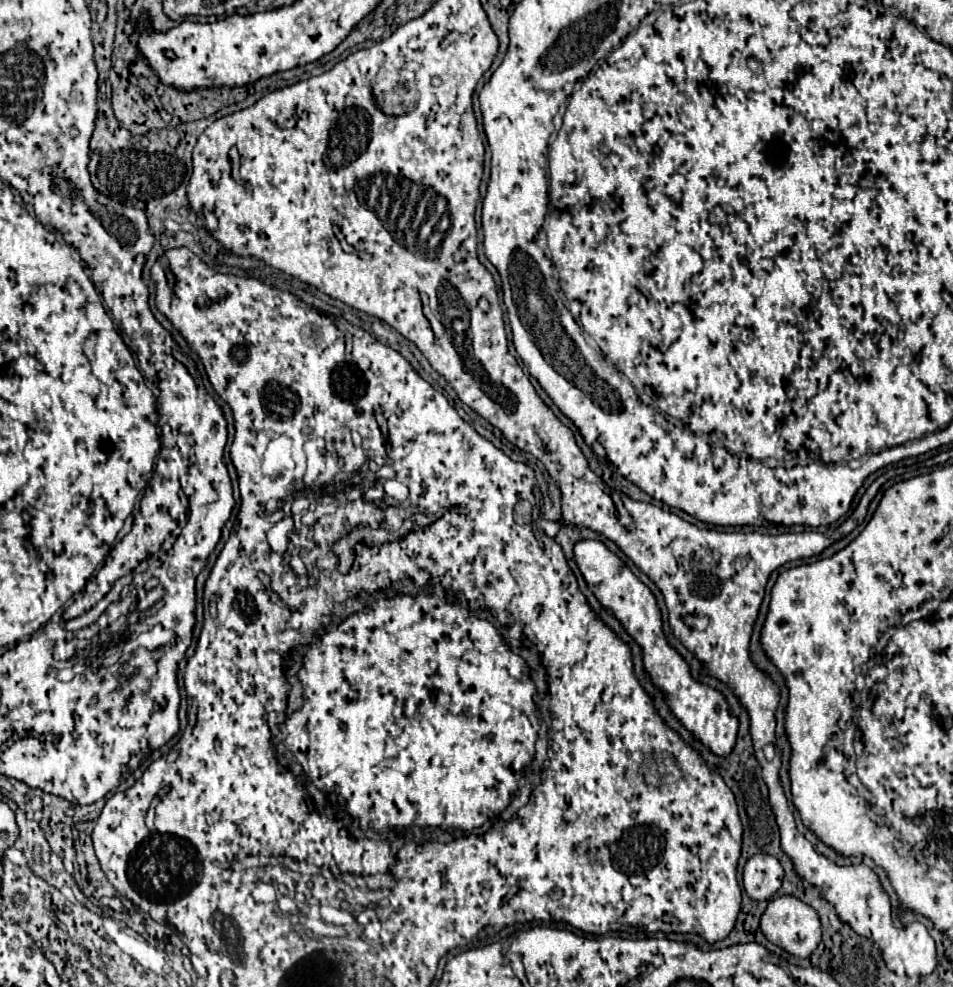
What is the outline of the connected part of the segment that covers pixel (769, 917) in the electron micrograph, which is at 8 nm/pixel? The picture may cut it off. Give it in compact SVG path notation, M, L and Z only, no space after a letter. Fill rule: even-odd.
M794 896L772 898L768 902L766 912L762 914L760 930L772 944L780 946L782 950L786 950L798 958L808 958L820 942L820 918L818 918L818 914L808 904L804 904L802 900L798 900Z

